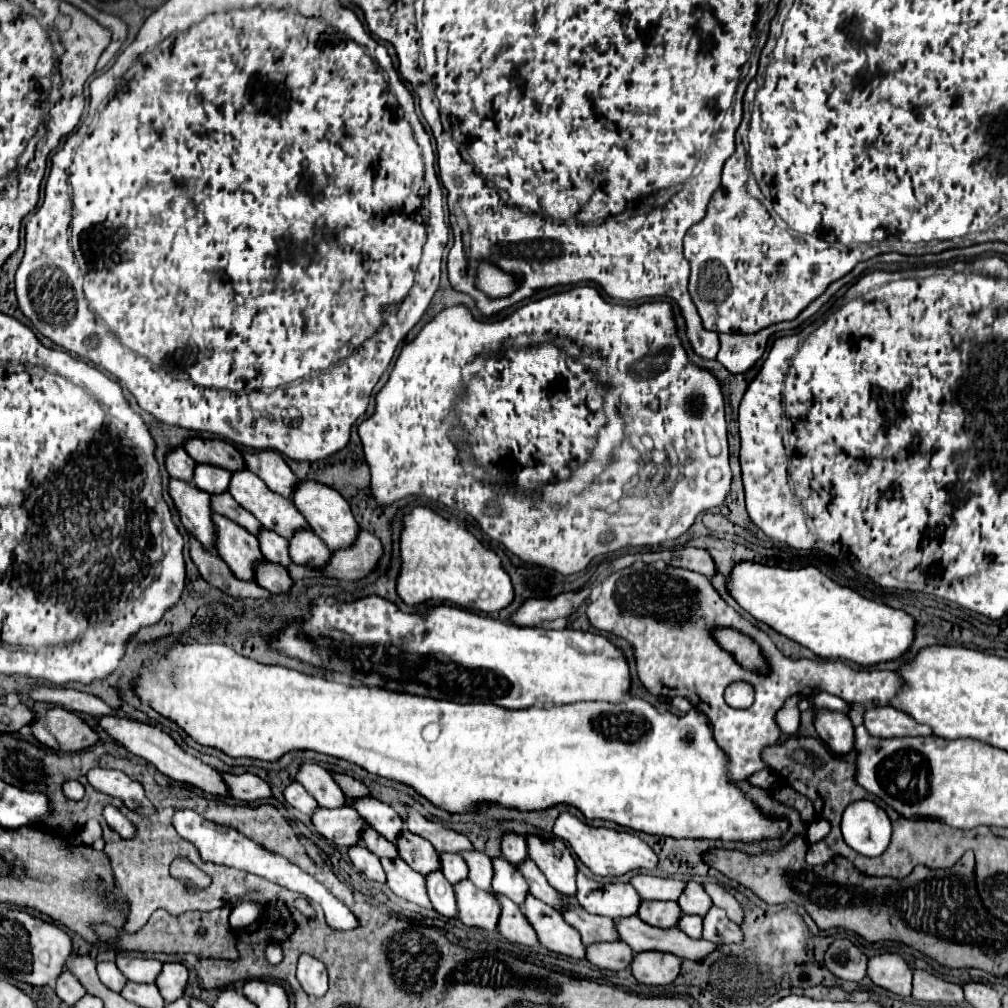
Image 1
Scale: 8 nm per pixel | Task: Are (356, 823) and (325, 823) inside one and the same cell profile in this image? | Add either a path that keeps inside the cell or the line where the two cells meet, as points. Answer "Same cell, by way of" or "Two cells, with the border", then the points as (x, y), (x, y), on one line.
Same cell, by way of (341, 824)

